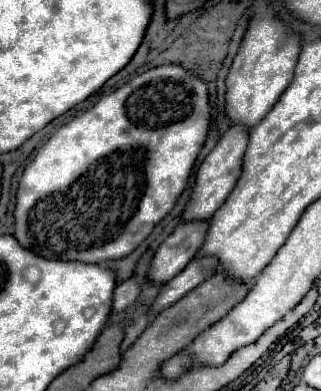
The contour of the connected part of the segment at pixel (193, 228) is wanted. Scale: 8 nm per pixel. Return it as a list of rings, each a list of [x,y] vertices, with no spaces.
[[[195,219],[179,223],[175,231],[157,249],[149,269],[149,279],[155,283],[167,283],[179,271],[183,271],[185,265],[197,255],[197,251],[205,243],[207,231],[209,221]]]

